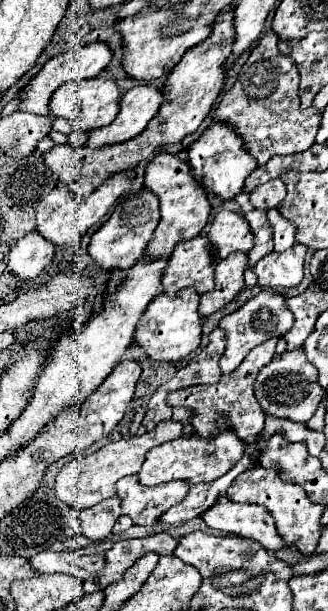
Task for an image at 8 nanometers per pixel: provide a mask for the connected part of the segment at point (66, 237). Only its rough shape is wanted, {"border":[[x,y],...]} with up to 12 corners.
{"border":[[113,175],[83,201],[63,185],[42,197],[35,231],[75,247],[127,189]]}

